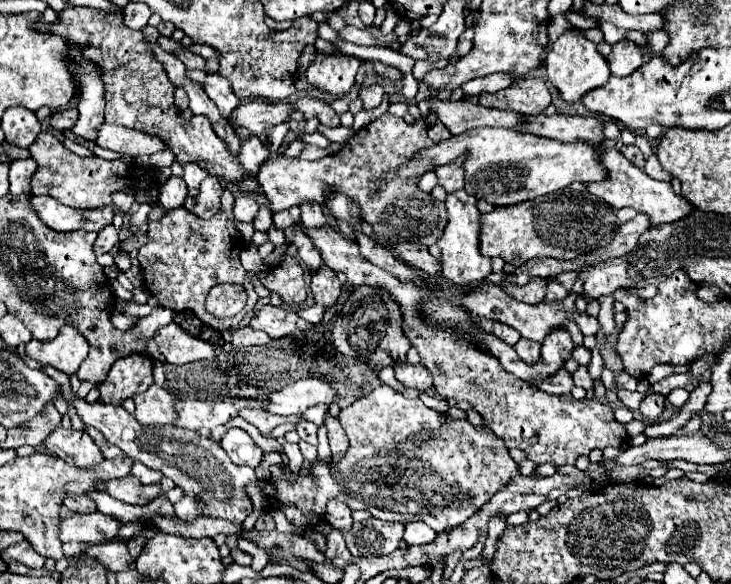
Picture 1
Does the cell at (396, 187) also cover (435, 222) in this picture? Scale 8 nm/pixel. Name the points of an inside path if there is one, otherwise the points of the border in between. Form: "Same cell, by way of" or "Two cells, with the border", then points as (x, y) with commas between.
Same cell, by way of (412, 211)

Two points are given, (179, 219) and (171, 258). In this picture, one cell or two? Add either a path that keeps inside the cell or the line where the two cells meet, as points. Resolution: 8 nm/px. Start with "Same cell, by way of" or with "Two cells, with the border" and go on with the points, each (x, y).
Same cell, by way of (173, 247)

